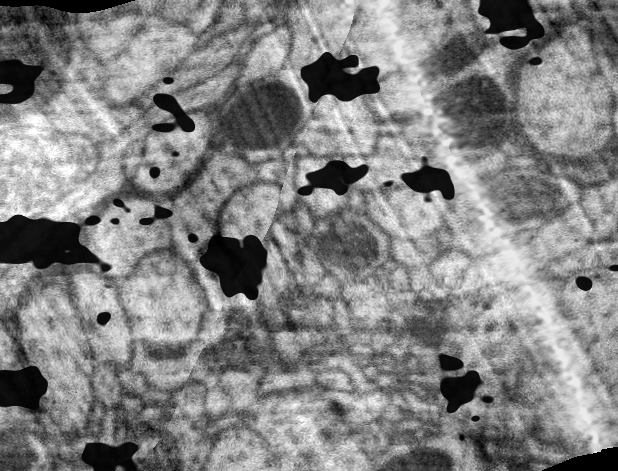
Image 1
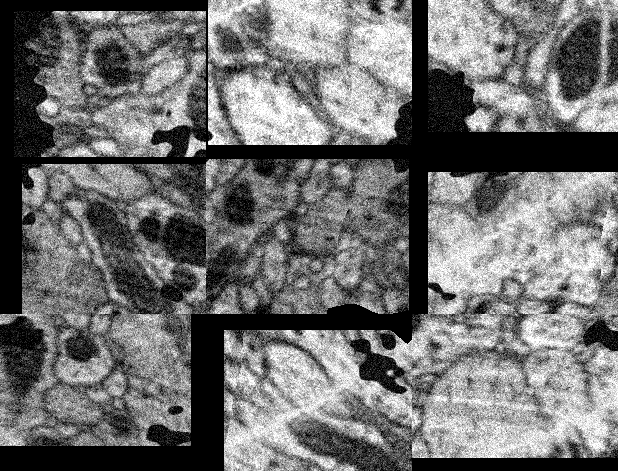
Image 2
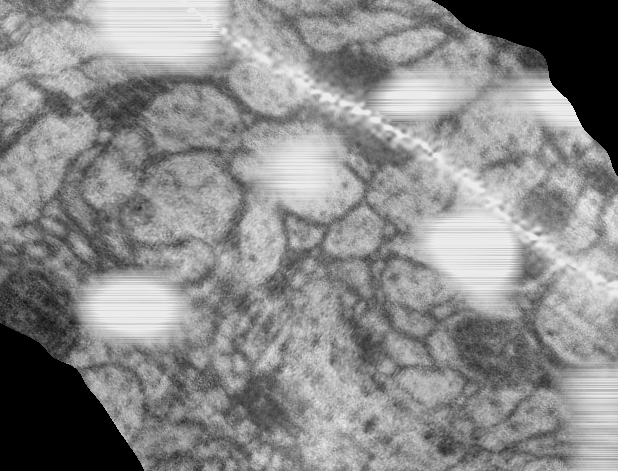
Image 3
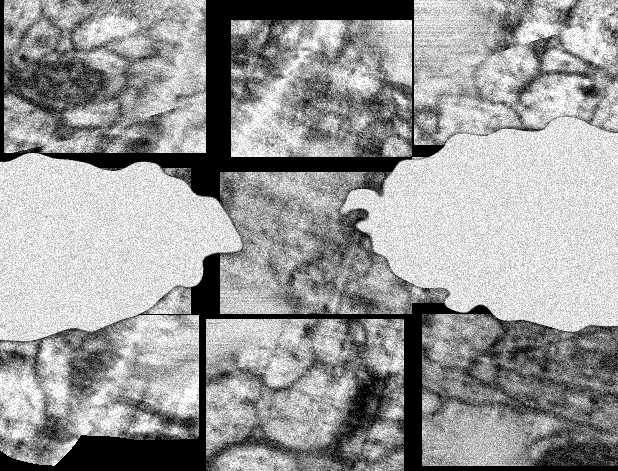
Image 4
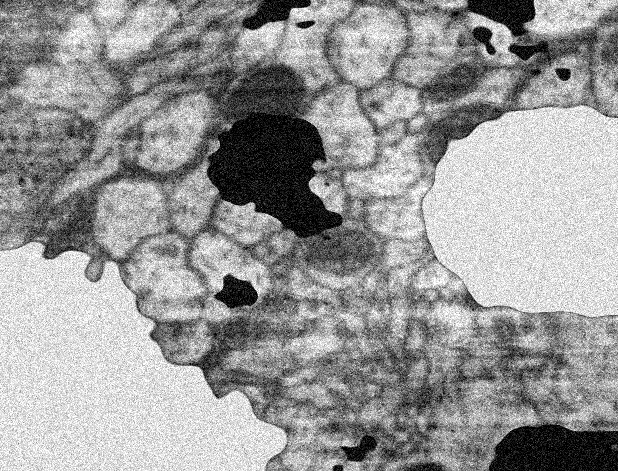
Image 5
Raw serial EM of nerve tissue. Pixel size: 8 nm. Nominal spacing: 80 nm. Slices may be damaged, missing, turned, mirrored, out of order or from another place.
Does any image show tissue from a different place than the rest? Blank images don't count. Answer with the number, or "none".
2

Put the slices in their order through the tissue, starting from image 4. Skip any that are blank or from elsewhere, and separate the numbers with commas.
4, 3, 1, 5

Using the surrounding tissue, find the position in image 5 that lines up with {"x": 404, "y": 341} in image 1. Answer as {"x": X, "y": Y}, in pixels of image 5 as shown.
{"x": 396, "y": 341}

